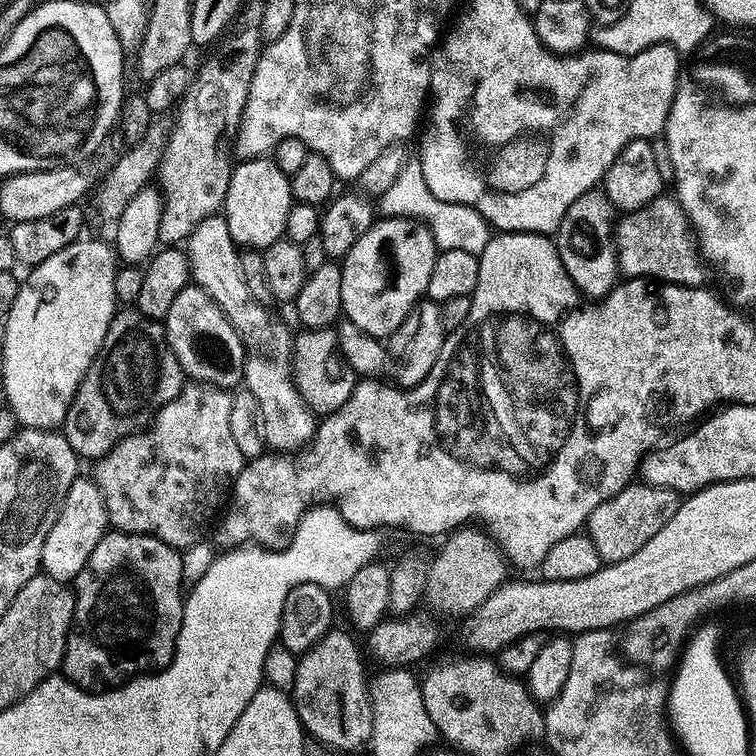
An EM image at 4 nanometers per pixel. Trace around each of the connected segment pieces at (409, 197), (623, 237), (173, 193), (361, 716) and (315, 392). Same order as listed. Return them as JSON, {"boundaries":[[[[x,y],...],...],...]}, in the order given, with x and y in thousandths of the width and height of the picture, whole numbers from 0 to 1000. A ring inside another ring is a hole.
{"boundaries":[[[[550,209],[541,210],[524,233],[515,251],[511,251],[501,261],[500,278],[511,288],[521,286],[534,290],[554,290],[565,296],[581,332],[606,329],[634,337],[651,313],[646,292],[624,274],[608,269],[585,267],[569,255],[569,249],[563,245],[563,235],[558,228],[558,220],[554,210]]],[[[874,257],[865,267],[821,284],[812,298],[812,327],[819,358],[827,366],[861,368],[881,376],[905,376],[910,381],[933,374],[933,351],[893,258]]],[[[343,36],[310,42],[298,46],[284,60],[286,70],[258,91],[254,112],[231,144],[233,160],[225,165],[209,224],[209,253],[217,269],[214,294],[209,294],[213,324],[242,324],[262,294],[295,276],[310,221],[312,173],[347,67]]],[[[435,833],[414,857],[396,864],[384,919],[403,970],[450,996],[466,995],[480,984],[483,988],[491,980],[492,929],[487,925],[489,899],[481,896],[483,869],[478,853],[471,853],[472,843],[464,835],[444,835]]],[[[443,433],[402,434],[390,440],[386,451],[386,503],[405,538],[419,552],[427,553],[447,542],[447,537],[463,526],[472,501],[471,492],[463,479],[458,479],[447,458]]]]}

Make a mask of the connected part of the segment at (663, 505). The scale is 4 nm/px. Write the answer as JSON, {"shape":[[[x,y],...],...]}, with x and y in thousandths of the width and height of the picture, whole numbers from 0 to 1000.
{"shape":[[[837,638],[783,676],[775,706],[786,717],[795,742],[815,746],[823,738],[833,738],[833,733],[849,728],[849,722],[854,722],[854,717],[860,717],[860,712],[865,712],[865,706],[870,706],[886,685],[892,685],[901,660],[901,652],[889,646]]]}

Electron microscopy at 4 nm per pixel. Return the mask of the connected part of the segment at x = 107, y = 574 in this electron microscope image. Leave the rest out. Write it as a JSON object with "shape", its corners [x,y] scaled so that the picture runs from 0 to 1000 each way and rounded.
{"shape":[[[152,701],[139,704],[135,713],[130,717],[130,722],[124,722],[124,733],[119,733],[114,749],[108,749],[108,754],[101,761],[98,769],[101,795],[98,796],[95,827],[90,835],[90,848],[85,856],[85,876],[82,880],[85,898],[91,899],[101,909],[112,913],[147,913],[180,898],[181,894],[210,889],[212,885],[226,881],[228,872],[233,869],[233,851],[235,849],[235,839],[238,837],[241,817],[243,816],[246,788],[242,782],[238,784],[238,778],[242,779],[243,776],[241,738],[234,726],[225,724],[220,717],[214,717],[209,712],[189,709],[181,704],[156,704]]]}

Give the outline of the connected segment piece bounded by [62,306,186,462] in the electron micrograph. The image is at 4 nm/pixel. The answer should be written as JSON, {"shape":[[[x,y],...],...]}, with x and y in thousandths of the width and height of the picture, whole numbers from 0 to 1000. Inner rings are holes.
{"shape":[[[165,406],[149,418],[135,458],[98,521],[82,562],[82,575],[93,585],[102,604],[111,607],[112,603],[118,611],[126,611],[159,582],[197,565],[212,540],[242,519],[245,507],[243,491],[235,474],[230,474],[230,463],[225,463],[216,427],[189,418],[179,406]]]}

